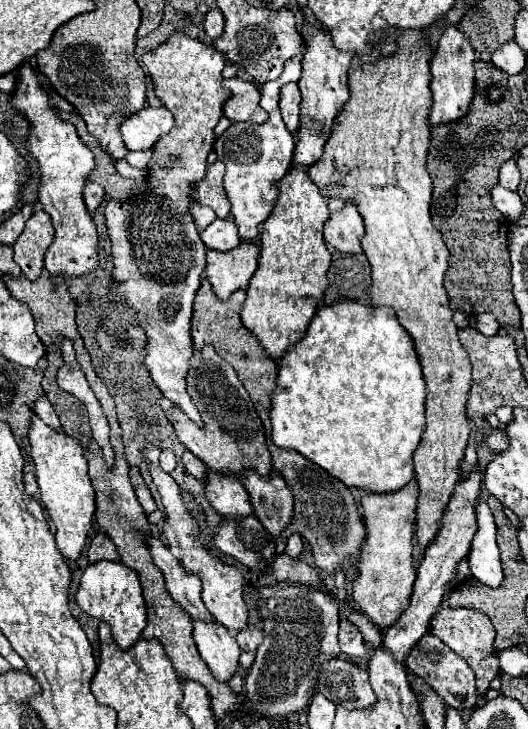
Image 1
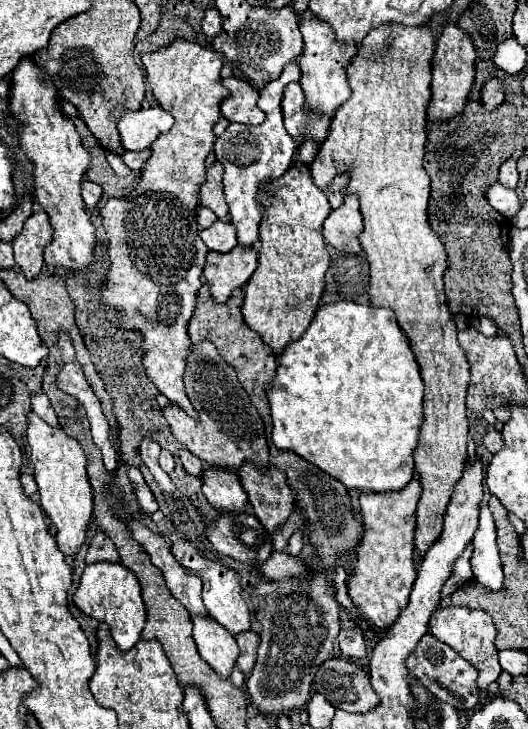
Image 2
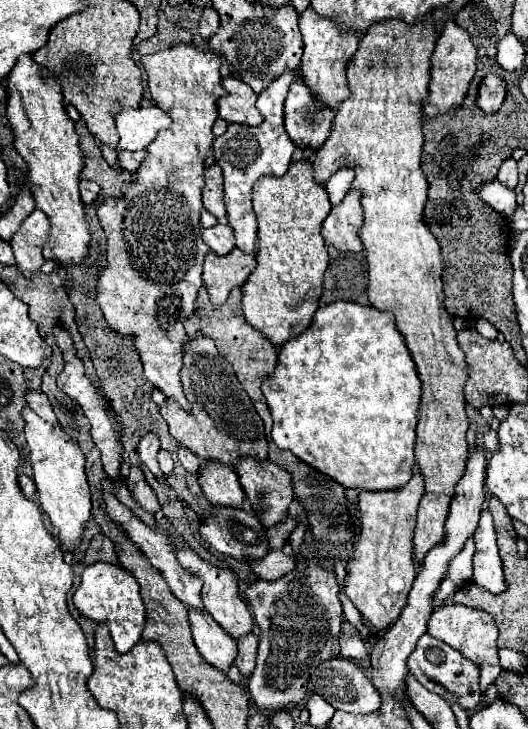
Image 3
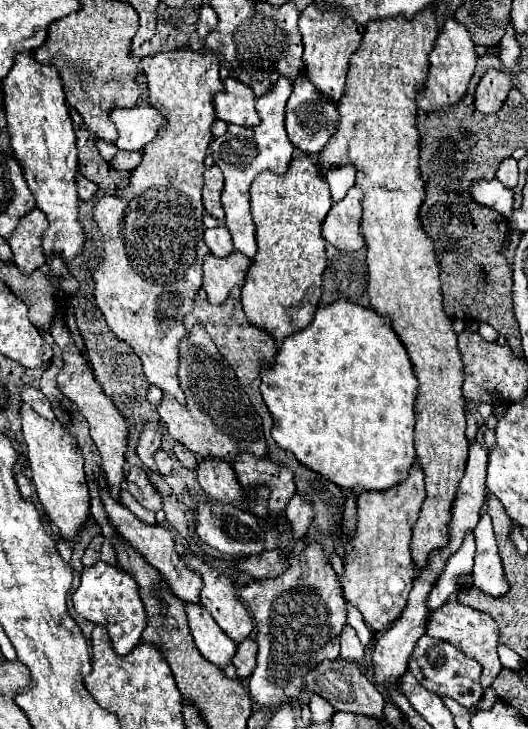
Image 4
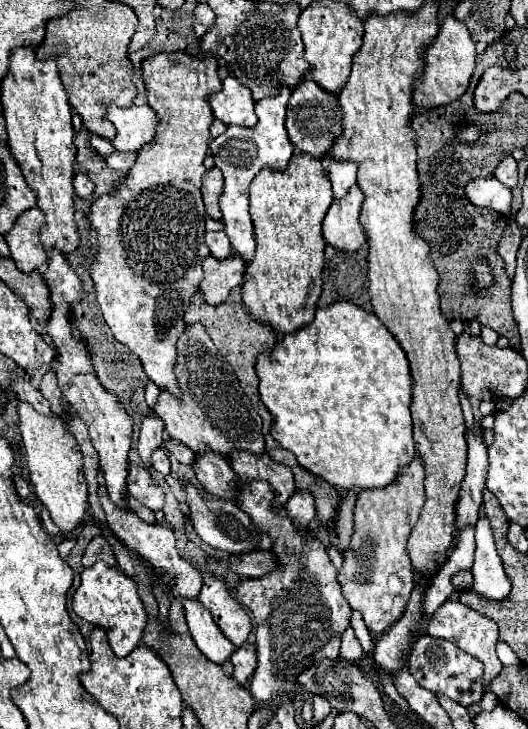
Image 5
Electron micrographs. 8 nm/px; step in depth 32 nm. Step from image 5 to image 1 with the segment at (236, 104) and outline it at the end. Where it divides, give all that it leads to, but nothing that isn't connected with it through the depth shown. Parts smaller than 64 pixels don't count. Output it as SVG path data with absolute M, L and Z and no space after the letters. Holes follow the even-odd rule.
M230 78L222 82L232 96L226 100L222 112L228 120L232 122L252 122L252 124L260 124L268 118L268 114L260 108L260 92L256 88L256 84L248 82L248 80L240 80L240 78Z

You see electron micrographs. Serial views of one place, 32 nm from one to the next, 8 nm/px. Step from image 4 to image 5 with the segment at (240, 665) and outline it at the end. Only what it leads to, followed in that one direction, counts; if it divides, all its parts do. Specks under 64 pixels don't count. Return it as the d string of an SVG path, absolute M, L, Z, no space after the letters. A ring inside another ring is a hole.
M242 644L240 650L236 650L230 656L230 662L234 664L234 674L232 678L240 684L240 686L248 686L248 680L252 676L252 672L256 670L256 648L254 644Z

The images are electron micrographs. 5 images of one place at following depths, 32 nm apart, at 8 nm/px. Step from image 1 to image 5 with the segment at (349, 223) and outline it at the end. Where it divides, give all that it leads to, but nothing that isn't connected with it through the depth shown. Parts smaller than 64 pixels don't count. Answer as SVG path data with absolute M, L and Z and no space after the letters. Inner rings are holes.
M354 184L344 198L334 200L328 208L322 222L322 234L324 240L336 250L354 252L366 242L366 232L360 224L362 200L364 194L360 186Z

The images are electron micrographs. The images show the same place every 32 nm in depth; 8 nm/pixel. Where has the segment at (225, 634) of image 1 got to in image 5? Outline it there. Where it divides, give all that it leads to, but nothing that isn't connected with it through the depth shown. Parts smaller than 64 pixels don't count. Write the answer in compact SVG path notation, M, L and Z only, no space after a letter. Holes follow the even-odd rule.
M180 598L180 602L184 606L186 622L188 622L192 640L196 642L198 650L208 660L212 660L216 664L224 664L232 656L234 648L232 648L232 644L228 644L228 638L216 626L210 610L200 600Z

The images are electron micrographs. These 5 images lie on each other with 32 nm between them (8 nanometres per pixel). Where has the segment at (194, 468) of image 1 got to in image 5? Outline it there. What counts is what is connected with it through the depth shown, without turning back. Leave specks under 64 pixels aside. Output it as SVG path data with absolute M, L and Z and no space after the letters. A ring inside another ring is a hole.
M168 440L168 442L166 442L166 450L168 450L178 462L192 466L194 452L192 452L188 446L184 446L182 442L178 442L178 440Z

